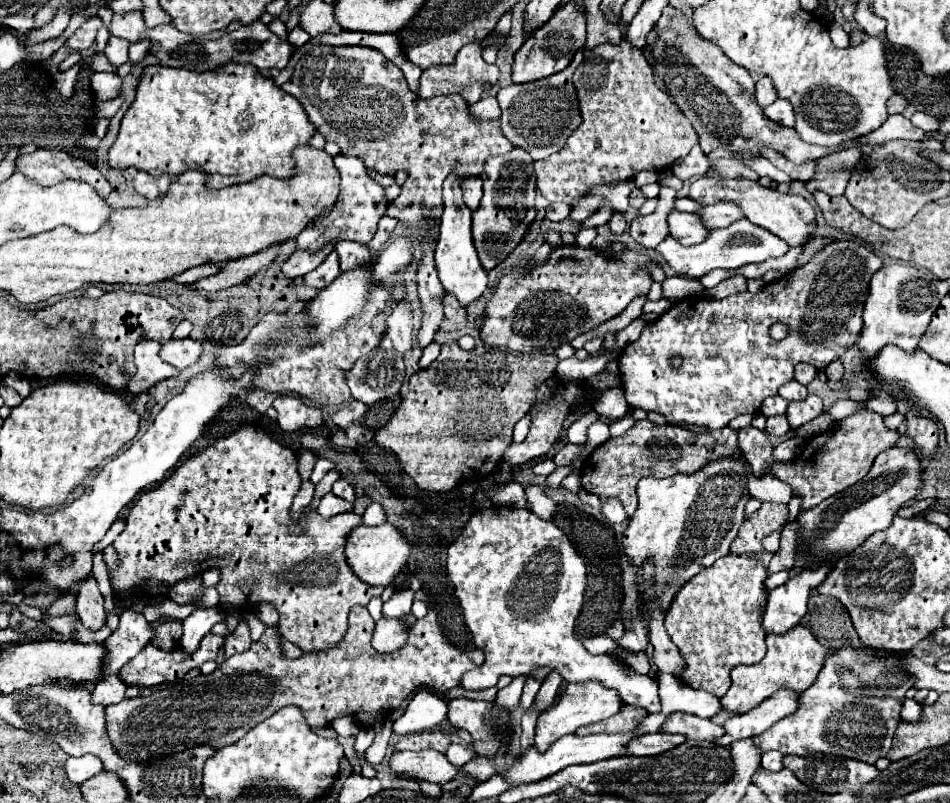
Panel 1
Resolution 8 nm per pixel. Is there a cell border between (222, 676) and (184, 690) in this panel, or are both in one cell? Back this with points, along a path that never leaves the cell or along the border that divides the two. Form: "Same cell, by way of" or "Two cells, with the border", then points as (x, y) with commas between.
Same cell, by way of (205, 688)

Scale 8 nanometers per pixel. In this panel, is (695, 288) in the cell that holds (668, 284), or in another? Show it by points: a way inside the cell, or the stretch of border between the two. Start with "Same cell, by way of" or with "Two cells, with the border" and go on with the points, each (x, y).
Same cell, by way of (681, 286)

